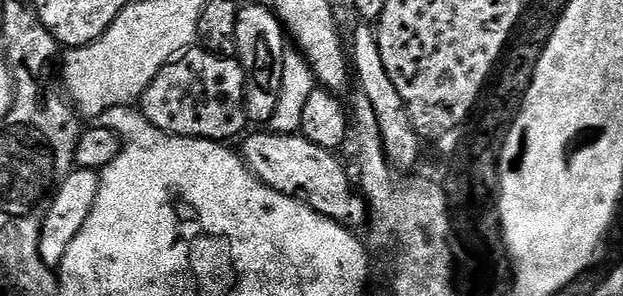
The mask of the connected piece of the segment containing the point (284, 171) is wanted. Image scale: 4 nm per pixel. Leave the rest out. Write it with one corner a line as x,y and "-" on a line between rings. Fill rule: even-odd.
271,129
257,131
260,131
257,135
243,136
244,144
238,147
238,154
267,187
306,204
349,229
363,228
369,222
368,204
363,194
352,195
353,180
352,183
348,180
348,171
337,152
322,149
322,145
314,145
314,141
299,133
280,135

